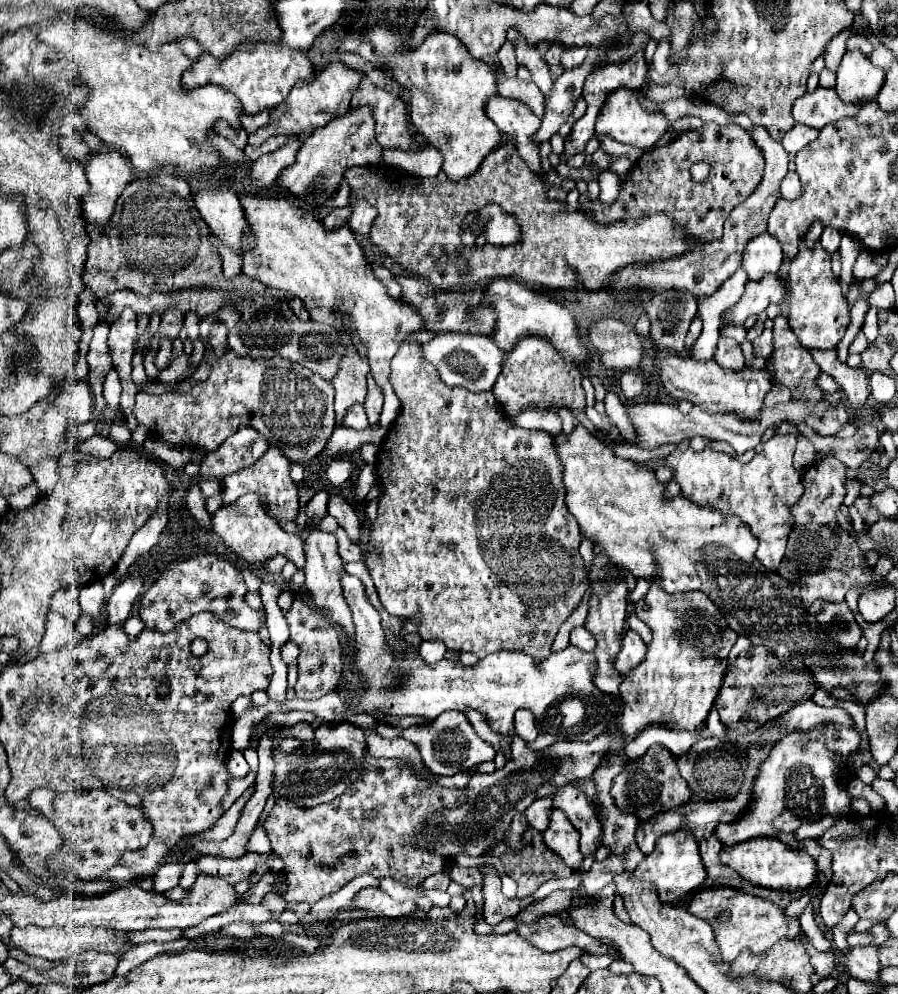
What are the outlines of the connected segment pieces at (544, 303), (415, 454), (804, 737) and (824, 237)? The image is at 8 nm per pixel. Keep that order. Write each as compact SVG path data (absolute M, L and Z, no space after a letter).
M495 280L481 296L481 302L479 302L481 308L489 306L489 310L493 312L495 316L495 326L493 326L493 332L491 332L491 338L493 342L497 342L497 346L507 352L511 350L513 342L519 338L519 336L525 336L525 334L537 334L537 336L545 336L549 338L555 348L571 358L575 364L581 364L587 360L587 348L579 344L579 338L577 338L577 328L575 328L575 320L571 316L571 312L567 308L563 308L561 304L557 304L555 300L543 296L543 294L537 294L535 290L527 288L525 284L519 284L515 280Z
M419 342L401 344L395 358L391 360L391 386L401 400L401 414L397 422L389 428L387 440L379 446L376 473L381 478L385 488L383 496L379 498L379 514L373 524L371 540L367 544L367 568L379 592L379 600L383 608L391 616L411 618L411 608L421 614L419 620L419 634L423 640L441 640L449 650L455 652L471 652L479 660L497 650L521 650L533 656L537 662L545 660L551 654L551 642L559 630L559 626L571 616L577 608L581 596L587 588L587 570L583 566L583 558L579 554L581 532L575 518L569 514L565 506L565 486L561 482L561 464L555 456L553 438L543 430L525 430L517 426L509 426L503 420L503 410L497 404L491 392L469 392L465 388L449 388L445 386L437 370L429 366L419 354Z
M823 722L807 732L785 734L769 752L767 760L759 766L759 774L753 784L753 796L747 810L737 822L717 826L717 836L723 844L731 846L755 836L775 836L795 832L801 824L817 822L827 814L839 814L849 810L851 798L845 790L839 790L835 780L835 768L857 750L859 732L837 722Z
M827 226L825 230L823 230L823 234L821 234L821 244L823 244L823 248L829 252L829 254L833 254L837 248L839 248L839 242L841 242L841 232L839 230L833 230L831 226Z

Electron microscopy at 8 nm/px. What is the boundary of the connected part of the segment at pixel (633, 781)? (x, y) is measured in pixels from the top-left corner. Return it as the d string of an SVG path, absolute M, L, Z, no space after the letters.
M651 746L641 758L631 760L629 766L625 766L625 770L621 770L617 778L613 778L611 794L619 810L635 812L641 822L647 822L655 814L677 808L691 800L691 790L677 770L677 760L665 746Z

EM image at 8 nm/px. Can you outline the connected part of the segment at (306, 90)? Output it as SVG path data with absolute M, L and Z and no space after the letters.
M333 62L327 68L323 68L313 78L313 82L297 82L289 92L289 96L281 102L281 106L277 106L271 112L269 124L249 136L249 144L261 146L269 136L279 136L279 134L285 134L285 136L303 134L303 132L311 134L317 126L323 126L331 118L337 118L349 110L349 102L351 102L353 90L359 86L359 80L361 80L361 72L345 66L343 62Z

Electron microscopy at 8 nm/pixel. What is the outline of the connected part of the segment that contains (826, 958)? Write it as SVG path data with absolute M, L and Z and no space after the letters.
M805 946L807 952L809 952L809 958L811 958L811 964L815 966L817 970L817 976L819 978L827 978L833 974L833 970L837 968L837 962L835 962L835 956L831 952L819 952L815 950L813 946Z

